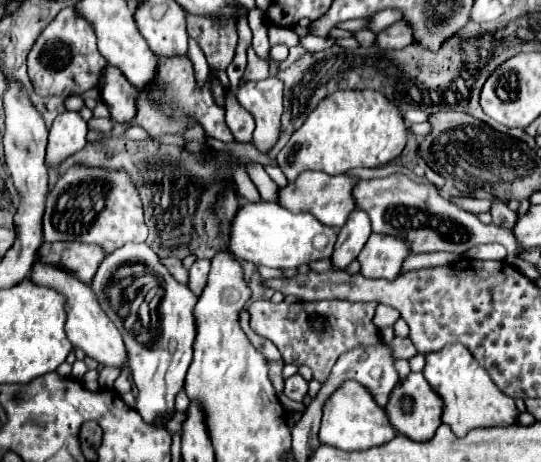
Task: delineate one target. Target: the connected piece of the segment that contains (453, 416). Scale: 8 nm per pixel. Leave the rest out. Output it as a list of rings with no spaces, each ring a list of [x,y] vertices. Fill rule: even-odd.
[[[454,343],[454,345],[446,345],[436,353],[428,353],[422,373],[424,379],[430,383],[430,387],[444,401],[442,423],[450,425],[458,437],[466,435],[468,429],[476,429],[476,427],[500,427],[500,425],[504,427],[516,423],[518,409],[514,405],[514,399],[504,395],[492,383],[488,373],[478,365],[478,361],[464,345]]]

